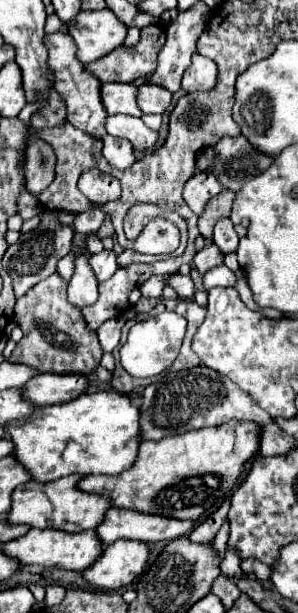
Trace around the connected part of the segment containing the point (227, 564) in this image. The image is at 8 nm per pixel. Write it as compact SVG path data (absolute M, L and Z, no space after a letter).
M226 549L226 557L222 559L220 563L220 569L224 575L230 575L230 577L240 577L242 571L240 571L240 557L232 551L232 549Z

